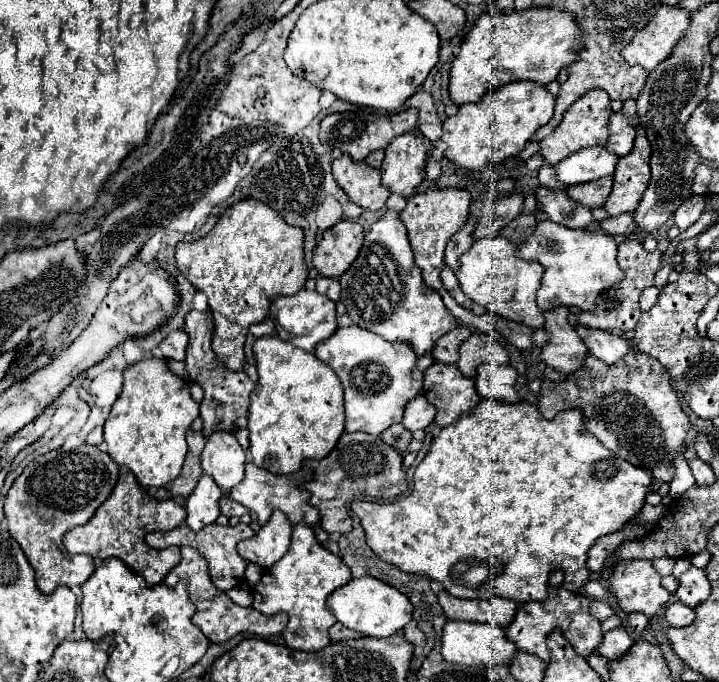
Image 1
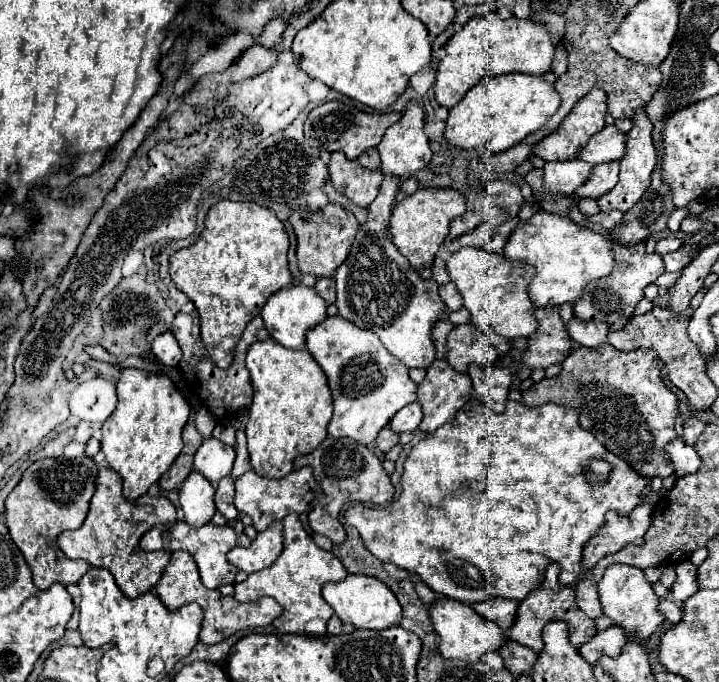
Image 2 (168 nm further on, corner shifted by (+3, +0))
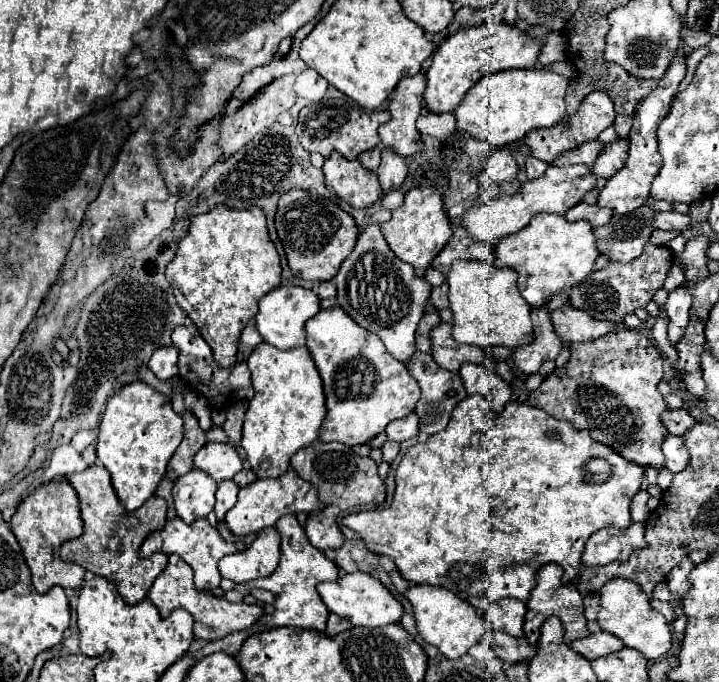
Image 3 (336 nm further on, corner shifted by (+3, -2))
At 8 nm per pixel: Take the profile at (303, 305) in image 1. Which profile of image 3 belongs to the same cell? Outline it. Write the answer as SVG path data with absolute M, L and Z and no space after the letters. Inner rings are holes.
M288 285L288 287L276 287L268 295L260 299L260 311L256 315L256 325L260 335L266 343L278 347L278 349L294 349L302 347L306 341L304 323L312 319L320 311L320 297L312 289Z

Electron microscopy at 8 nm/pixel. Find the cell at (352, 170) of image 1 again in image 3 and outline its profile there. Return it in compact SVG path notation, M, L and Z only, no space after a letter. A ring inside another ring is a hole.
M332 151L322 165L322 171L326 187L356 209L374 205L382 195L378 175L364 169L358 159L348 161L338 151Z

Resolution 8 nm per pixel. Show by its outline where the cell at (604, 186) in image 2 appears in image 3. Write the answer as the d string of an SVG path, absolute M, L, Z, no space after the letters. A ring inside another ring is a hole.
M618 137L616 141L604 145L604 149L600 151L600 157L598 157L596 163L594 163L596 177L608 179L608 177L614 175L620 167L624 167L626 157L628 157L628 147L630 147L628 137L624 137L624 139Z

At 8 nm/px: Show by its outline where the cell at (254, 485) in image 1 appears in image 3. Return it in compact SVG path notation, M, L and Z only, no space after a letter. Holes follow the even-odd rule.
M288 469L276 479L258 479L238 493L236 505L226 513L226 525L234 535L256 533L266 527L274 527L274 523L288 513L310 513L318 509L318 491L312 483L300 479L294 469ZM298 479L298 481L296 481Z

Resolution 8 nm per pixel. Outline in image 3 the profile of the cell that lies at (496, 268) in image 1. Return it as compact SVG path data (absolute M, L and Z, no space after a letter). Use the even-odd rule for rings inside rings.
M460 261L454 263L448 273L450 285L450 311L454 315L452 321L452 337L458 343L478 345L482 349L488 347L510 347L516 349L520 345L532 343L532 323L530 323L530 305L520 295L516 287L516 271L512 269L496 269L484 261Z

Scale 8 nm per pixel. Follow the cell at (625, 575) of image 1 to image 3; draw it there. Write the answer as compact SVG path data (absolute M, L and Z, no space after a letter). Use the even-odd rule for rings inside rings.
M612 579L602 587L602 599L600 599L600 611L598 611L598 623L602 631L612 633L618 637L626 647L636 649L642 653L648 661L664 657L672 647L672 631L666 619L652 611L650 599L642 595L640 587L634 583L628 583L628 579Z

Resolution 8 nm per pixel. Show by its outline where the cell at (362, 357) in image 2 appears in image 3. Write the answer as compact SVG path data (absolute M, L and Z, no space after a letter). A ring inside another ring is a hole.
M340 307L320 309L320 313L306 323L306 347L312 353L312 359L320 371L324 395L326 395L326 417L320 427L318 439L322 443L340 441L344 445L364 445L370 439L374 439L378 433L384 431L384 427L400 417L406 417L414 411L416 399L420 399L420 387L416 387L416 381L408 375L408 369L404 363L396 361L384 347L384 343L364 331L352 317L348 317Z

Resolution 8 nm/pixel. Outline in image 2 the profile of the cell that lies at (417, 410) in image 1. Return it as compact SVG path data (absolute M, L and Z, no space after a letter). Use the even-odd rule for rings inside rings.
M412 403L400 409L400 413L396 413L396 417L390 421L390 429L394 429L396 433L414 431L420 425L420 421L422 421L422 407L418 403Z

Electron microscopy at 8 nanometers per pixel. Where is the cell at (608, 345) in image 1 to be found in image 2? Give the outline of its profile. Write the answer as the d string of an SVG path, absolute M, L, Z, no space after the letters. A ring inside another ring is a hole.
M572 319L568 325L566 325L566 329L568 329L568 335L576 341L576 343L580 343L580 345L584 345L584 347L600 347L600 345L604 345L606 343L606 335L608 335L608 325L598 325L598 323L584 323L584 321L580 321L580 319Z

